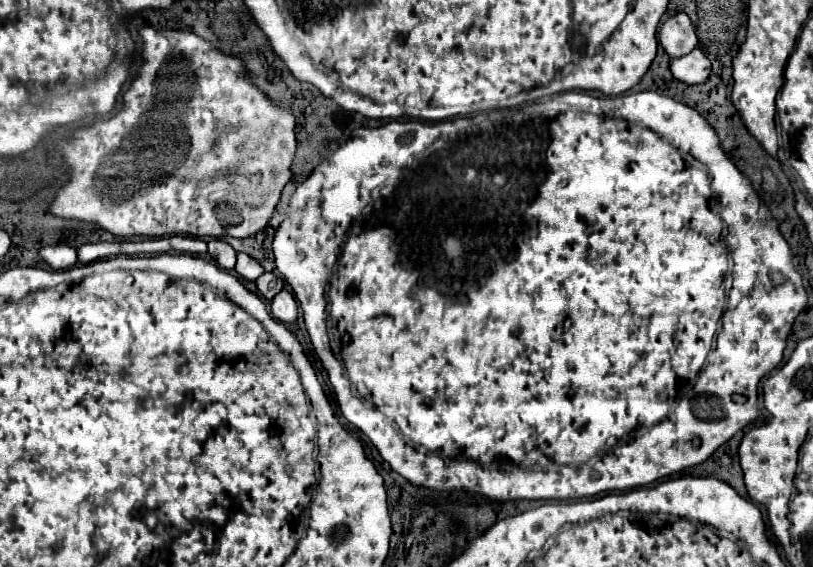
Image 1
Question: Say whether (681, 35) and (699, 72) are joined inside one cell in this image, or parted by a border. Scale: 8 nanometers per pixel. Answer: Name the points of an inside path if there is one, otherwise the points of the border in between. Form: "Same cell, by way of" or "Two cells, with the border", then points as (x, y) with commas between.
Two cells, with the border (670, 58), (677, 58), (682, 57), (683, 55), (688, 55), (689, 53), (691, 53), (691, 51), (693, 51), (693, 49), (696, 49), (699, 45)

